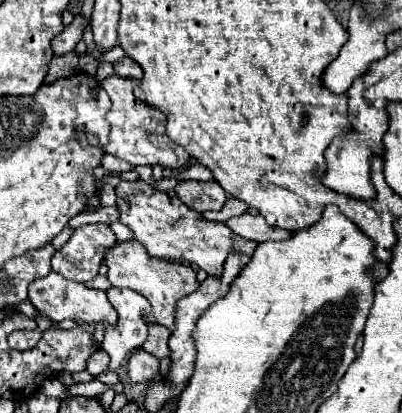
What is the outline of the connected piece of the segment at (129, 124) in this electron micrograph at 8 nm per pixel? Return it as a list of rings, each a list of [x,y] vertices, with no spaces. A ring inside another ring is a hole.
[[[111,75],[105,81],[101,81],[101,87],[107,91],[107,95],[113,101],[111,111],[107,113],[107,121],[111,125],[111,135],[109,143],[103,147],[105,153],[115,155],[127,163],[135,165],[149,165],[149,167],[171,167],[179,169],[185,167],[191,161],[191,155],[177,143],[171,143],[165,135],[165,117],[157,111],[151,109],[149,105],[143,105],[141,101],[135,99],[133,95],[133,81],[125,77]]]

